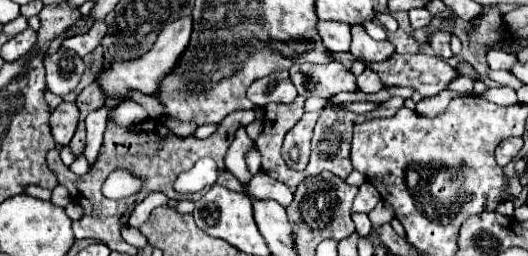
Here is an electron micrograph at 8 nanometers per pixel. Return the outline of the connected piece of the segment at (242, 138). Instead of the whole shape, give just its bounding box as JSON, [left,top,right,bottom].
[224,129,254,187]

